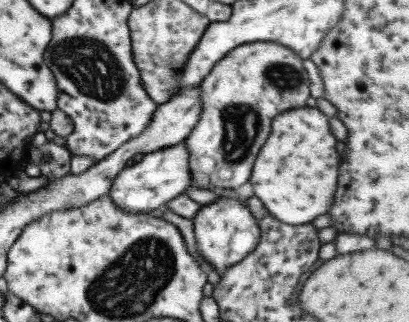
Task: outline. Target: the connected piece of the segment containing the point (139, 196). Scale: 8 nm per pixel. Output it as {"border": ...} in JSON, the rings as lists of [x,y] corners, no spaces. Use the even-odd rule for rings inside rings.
{"border":[[[183,142],[142,155],[131,166],[123,167],[123,170],[117,173],[107,195],[122,210],[121,212],[151,213],[192,186],[187,159],[189,152]]]}

